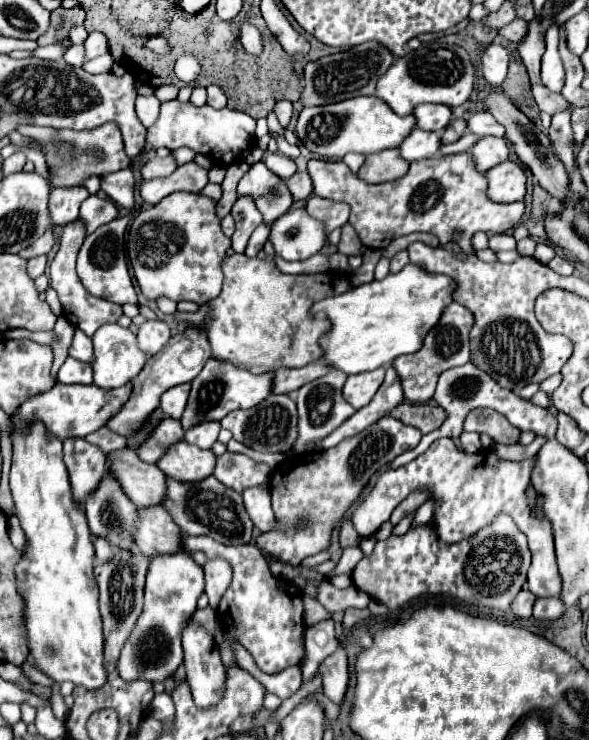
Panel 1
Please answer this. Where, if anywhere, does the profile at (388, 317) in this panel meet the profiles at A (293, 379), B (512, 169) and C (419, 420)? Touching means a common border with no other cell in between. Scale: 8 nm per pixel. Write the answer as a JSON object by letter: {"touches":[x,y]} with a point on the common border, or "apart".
{"A":{"touches":[325,364]},"B":"apart","C":"apart"}

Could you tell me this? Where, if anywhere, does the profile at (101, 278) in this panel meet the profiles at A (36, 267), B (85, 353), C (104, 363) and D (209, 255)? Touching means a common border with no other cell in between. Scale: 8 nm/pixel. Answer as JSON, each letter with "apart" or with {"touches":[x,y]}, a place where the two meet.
{"A":"apart","B":"apart","C":"apart","D":{"touches":[128,262]}}

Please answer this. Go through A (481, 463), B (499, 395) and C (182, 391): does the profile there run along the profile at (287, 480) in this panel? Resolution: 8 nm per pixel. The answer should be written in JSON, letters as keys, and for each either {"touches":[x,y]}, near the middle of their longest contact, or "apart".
{"A":{"touches":[358,499]},"B":{"touches":[405,451]},"C":"apart"}

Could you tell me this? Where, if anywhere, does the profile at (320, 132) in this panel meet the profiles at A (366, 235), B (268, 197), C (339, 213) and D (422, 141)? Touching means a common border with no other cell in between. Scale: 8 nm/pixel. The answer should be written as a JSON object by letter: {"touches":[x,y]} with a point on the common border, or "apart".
{"A":{"touches":[329,158]},"B":"apart","C":"apart","D":{"touches":[404,137]}}

